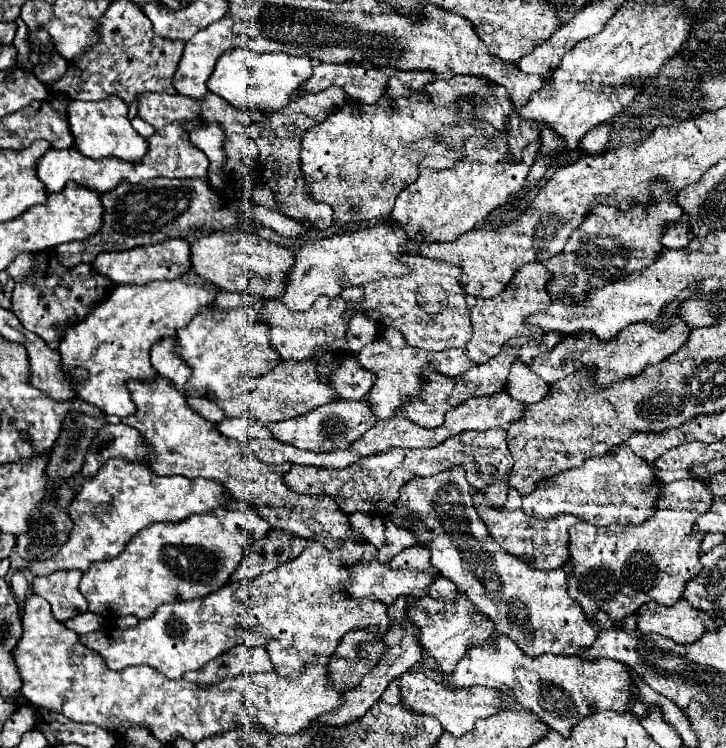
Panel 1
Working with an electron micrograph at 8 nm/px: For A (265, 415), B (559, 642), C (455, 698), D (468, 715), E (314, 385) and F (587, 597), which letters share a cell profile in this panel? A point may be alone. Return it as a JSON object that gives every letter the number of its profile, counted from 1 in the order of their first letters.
{"A":1,"B":2,"C":3,"D":3,"E":1,"F":4}

